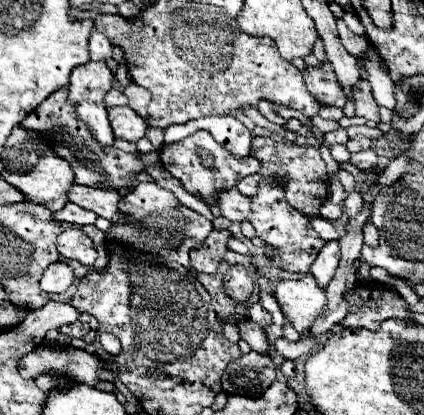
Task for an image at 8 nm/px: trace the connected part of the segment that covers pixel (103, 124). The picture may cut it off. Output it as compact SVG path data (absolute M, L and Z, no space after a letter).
M90 60L74 68L70 76L68 100L102 146L110 146L110 138L114 138L104 104L104 94L112 88L112 84L114 74L104 62Z

